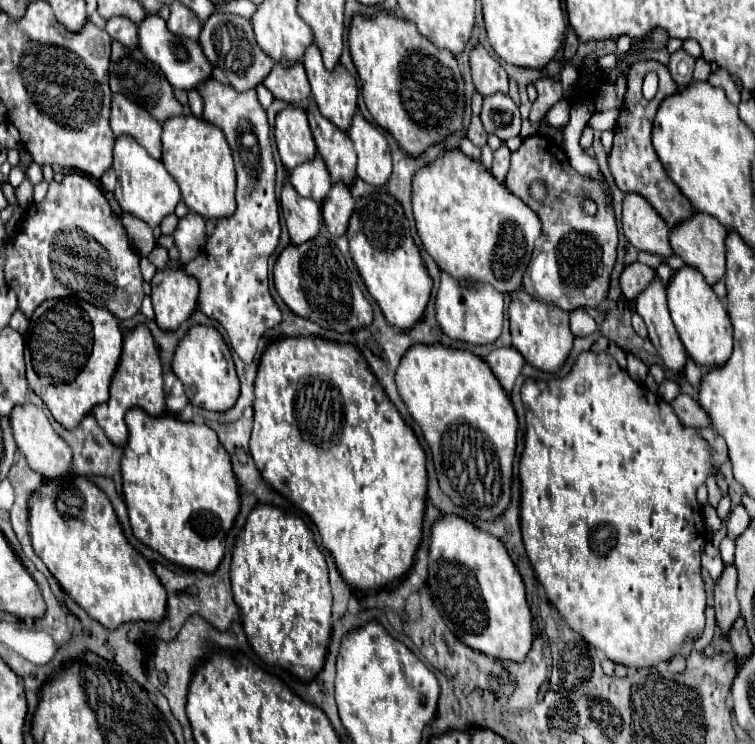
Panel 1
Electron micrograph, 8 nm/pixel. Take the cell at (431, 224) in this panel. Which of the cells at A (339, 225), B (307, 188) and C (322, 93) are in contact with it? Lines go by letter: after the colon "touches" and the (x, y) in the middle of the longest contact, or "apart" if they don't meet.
A: apart
B: apart
C: apart

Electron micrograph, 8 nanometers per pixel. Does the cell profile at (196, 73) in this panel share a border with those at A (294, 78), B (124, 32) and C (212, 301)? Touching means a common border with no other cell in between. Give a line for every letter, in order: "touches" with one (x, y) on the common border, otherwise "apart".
A: apart
B: touches (138, 35)
C: touches (203, 82)

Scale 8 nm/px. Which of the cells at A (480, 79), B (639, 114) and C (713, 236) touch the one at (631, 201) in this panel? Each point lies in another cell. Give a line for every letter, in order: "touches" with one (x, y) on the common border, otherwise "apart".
A: apart
B: touches (651, 206)
C: touches (669, 241)

